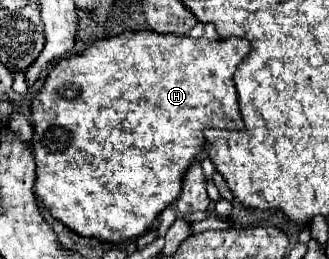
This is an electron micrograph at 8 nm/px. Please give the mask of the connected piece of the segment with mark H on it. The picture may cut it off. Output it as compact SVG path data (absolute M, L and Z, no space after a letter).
M135 30L135 32L123 32L113 38L99 40L91 48L87 48L83 54L63 58L55 64L55 68L49 72L43 88L33 98L31 106L31 118L33 118L33 154L37 164L37 180L35 180L35 196L45 204L45 208L51 212L53 218L63 222L67 228L81 236L97 238L103 242L125 242L137 236L143 236L147 228L157 220L157 216L171 206L177 196L181 194L181 184L191 168L191 164L197 160L203 160L203 150L207 150L207 138L203 136L205 128L227 128L227 130L243 130L243 120L237 104L237 90L233 82L233 74L237 66L245 60L245 56L251 52L251 44L245 38L227 38L227 40L207 40L207 38L191 38L191 36L177 36L177 34L157 34L153 30Z

